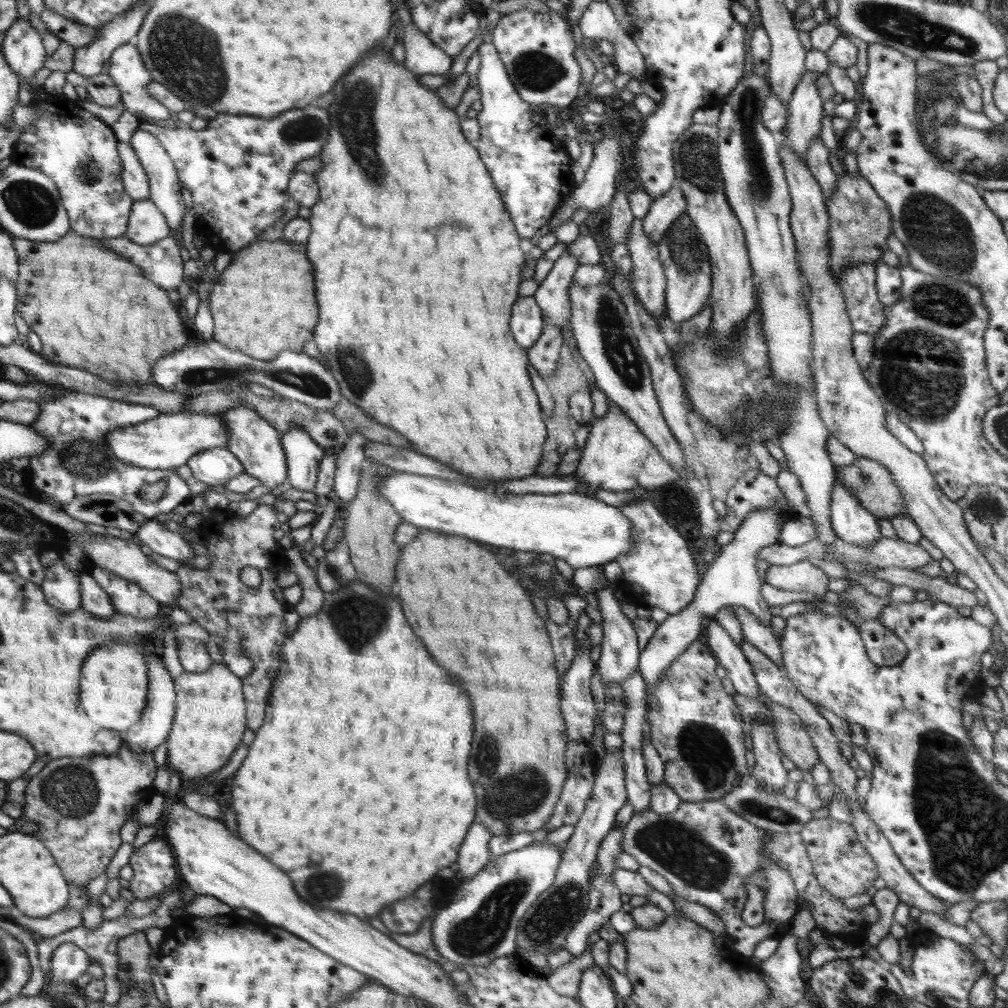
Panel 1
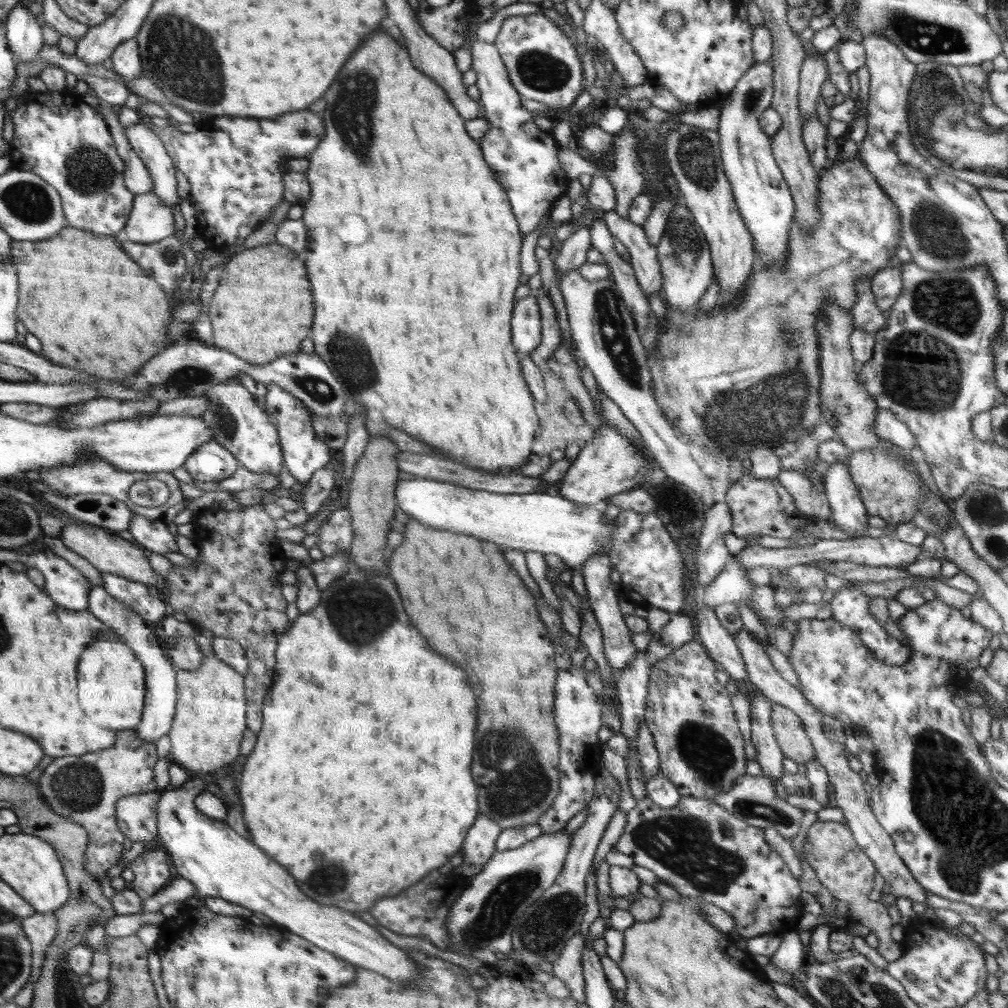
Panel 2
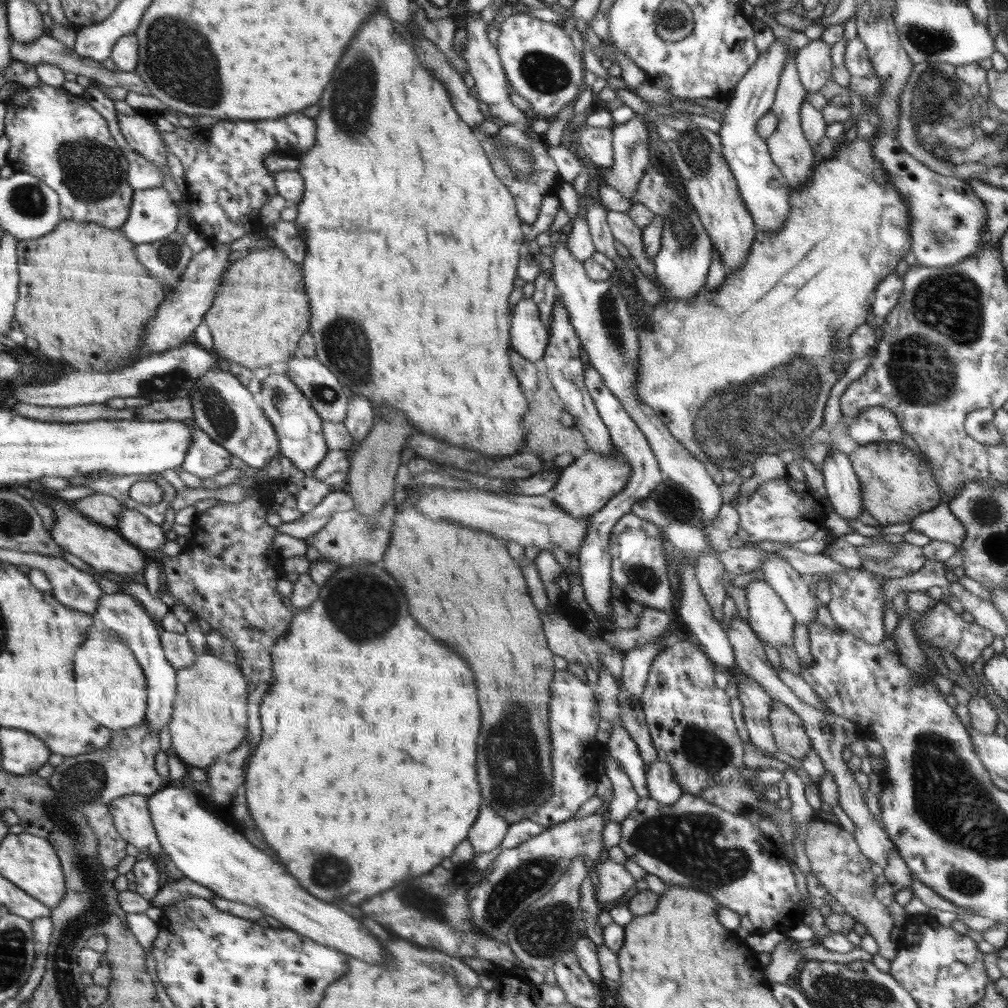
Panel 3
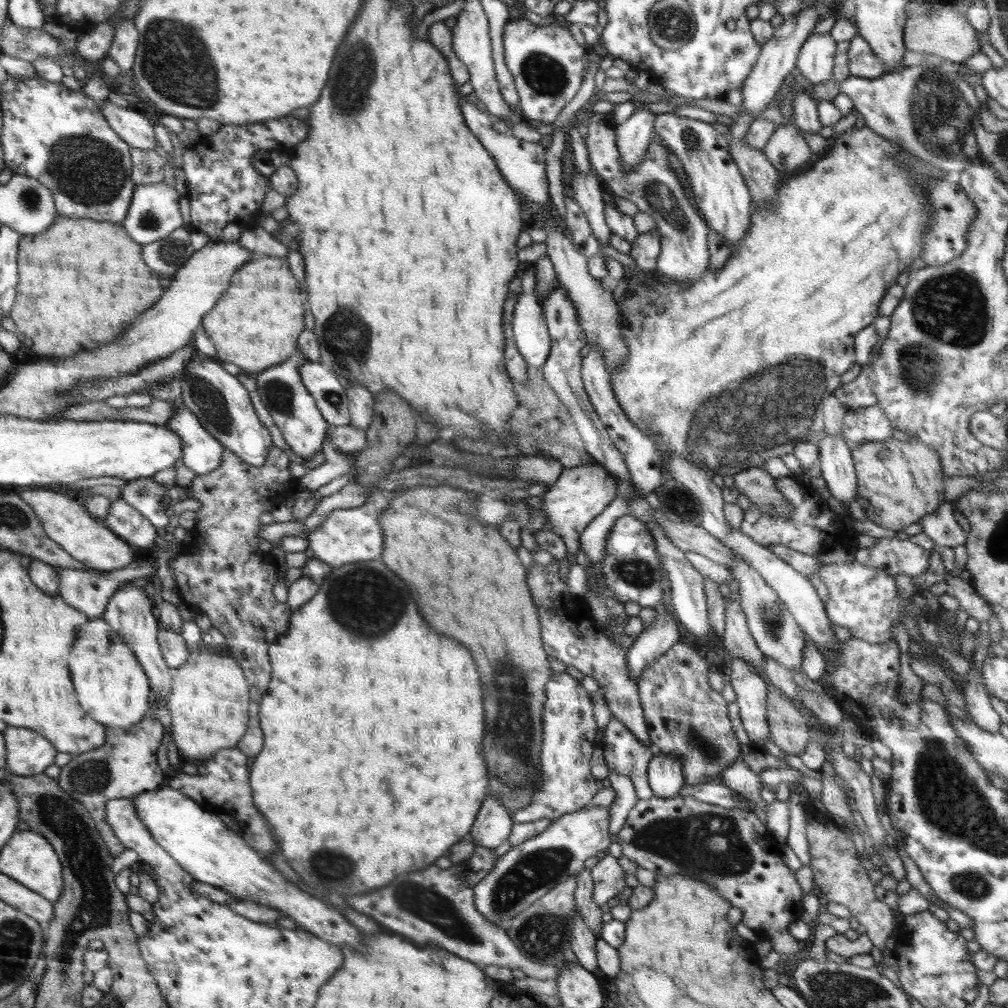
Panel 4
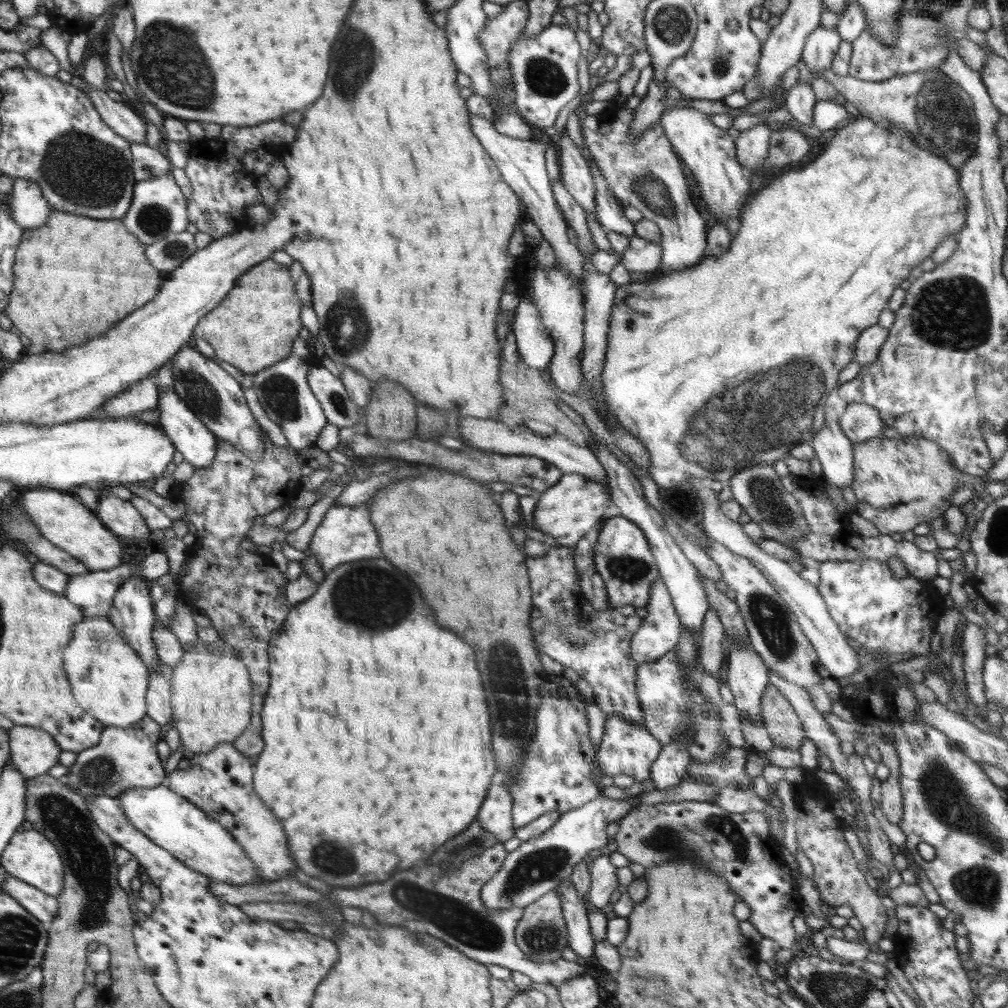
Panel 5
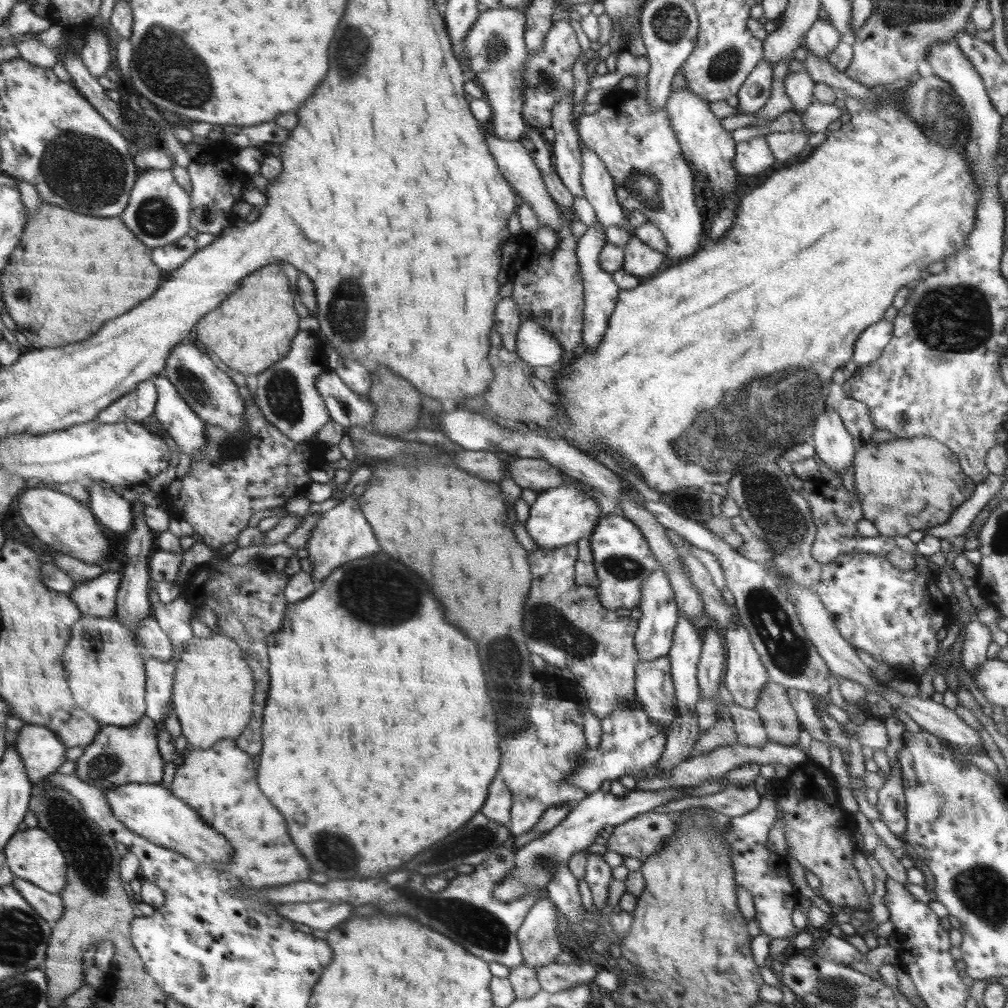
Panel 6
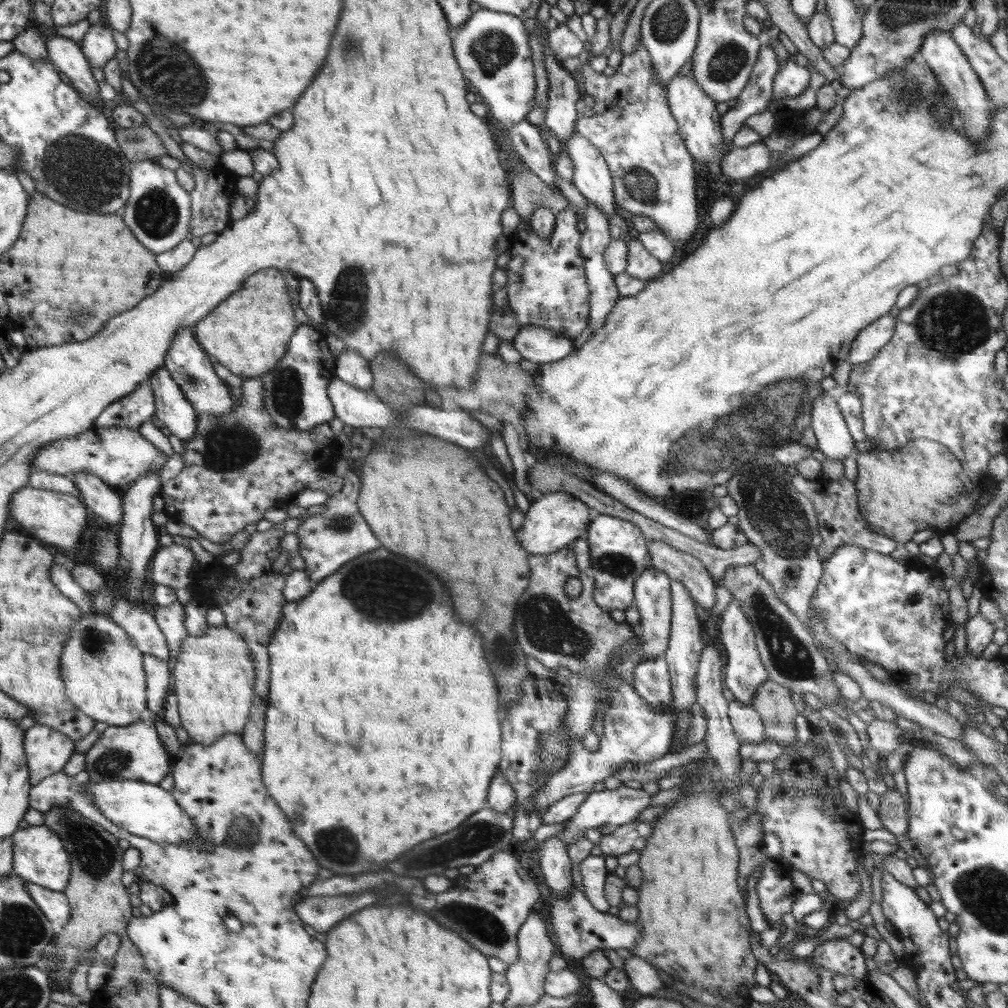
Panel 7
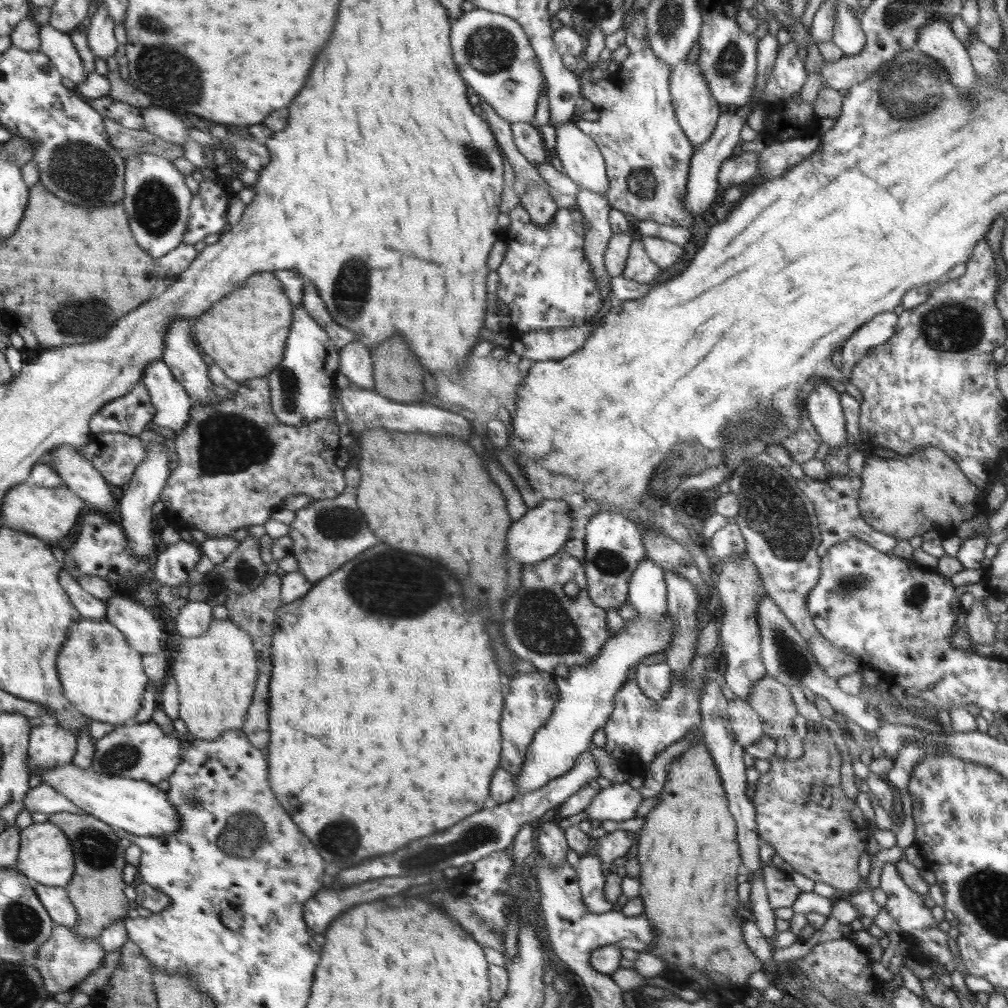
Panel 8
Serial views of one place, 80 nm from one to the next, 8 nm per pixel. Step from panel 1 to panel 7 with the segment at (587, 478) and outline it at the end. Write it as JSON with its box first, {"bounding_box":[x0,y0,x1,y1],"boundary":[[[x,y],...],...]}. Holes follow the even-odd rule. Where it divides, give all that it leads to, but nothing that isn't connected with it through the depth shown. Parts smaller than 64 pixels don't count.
{"bounding_box":[518,492,591,556],"boundary":[[[566,492],[545,493],[531,503],[518,530],[518,540],[528,556],[546,556],[572,544],[591,523],[588,505]]]}

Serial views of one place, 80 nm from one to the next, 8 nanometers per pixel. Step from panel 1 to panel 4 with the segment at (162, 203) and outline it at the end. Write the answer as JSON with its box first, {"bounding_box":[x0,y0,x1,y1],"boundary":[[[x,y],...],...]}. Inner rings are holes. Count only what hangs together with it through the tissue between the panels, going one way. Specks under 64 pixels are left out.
{"bounding_box":[100,100,156,152],"boundary":[[[106,100],[100,110],[114,132],[131,148],[154,152],[156,147],[155,126],[139,107],[120,108]]]}

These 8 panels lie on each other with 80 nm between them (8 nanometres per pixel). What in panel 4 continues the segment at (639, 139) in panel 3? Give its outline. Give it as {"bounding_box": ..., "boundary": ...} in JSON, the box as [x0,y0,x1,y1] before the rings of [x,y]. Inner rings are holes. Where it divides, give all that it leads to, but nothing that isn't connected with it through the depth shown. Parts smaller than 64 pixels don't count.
{"bounding_box":[616,108,658,166],"boundary":[[[636,108],[633,116],[618,124],[616,148],[620,151],[623,166],[638,166],[646,155],[654,133],[654,120],[658,115],[645,108]]]}

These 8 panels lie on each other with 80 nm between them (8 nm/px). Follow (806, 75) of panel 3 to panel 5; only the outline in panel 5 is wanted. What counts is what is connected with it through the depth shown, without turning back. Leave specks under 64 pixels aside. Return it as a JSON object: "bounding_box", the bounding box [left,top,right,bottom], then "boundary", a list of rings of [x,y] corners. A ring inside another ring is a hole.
{"bounding_box":[801,26,841,76],"boundary":[[[819,26],[808,35],[801,58],[814,76],[815,72],[823,72],[831,68],[831,62],[838,50],[841,38],[836,29]]]}

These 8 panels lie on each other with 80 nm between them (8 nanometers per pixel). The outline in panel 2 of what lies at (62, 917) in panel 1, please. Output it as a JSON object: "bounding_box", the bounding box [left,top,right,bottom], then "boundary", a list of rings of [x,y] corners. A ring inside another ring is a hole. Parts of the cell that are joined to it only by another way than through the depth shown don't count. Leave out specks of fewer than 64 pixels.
{"bounding_box":[22,913,58,985],"boundary":[[[37,913],[22,919],[22,925],[24,925],[28,939],[32,942],[32,975],[29,983],[34,985],[41,973],[46,948],[50,946],[58,932],[58,921],[54,913],[43,915]]]}

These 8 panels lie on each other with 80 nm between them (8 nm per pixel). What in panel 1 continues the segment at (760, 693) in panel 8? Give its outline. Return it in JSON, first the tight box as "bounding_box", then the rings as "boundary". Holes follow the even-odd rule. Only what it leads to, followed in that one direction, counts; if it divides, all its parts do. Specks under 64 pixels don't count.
{"bounding_box":[772,703,819,770],"boundary":[[[773,703],[772,714],[775,738],[781,751],[801,770],[812,770],[818,763],[819,754],[806,732],[802,720],[788,708]]]}

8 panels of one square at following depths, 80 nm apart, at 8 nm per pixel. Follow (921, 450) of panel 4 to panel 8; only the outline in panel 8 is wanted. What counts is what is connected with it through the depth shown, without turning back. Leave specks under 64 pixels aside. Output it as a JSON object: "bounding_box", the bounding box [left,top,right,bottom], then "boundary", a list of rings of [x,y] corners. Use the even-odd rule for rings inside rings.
{"bounding_box":[859,447,985,540],"boundary":[[[924,447],[897,458],[874,454],[865,457],[859,496],[862,518],[876,531],[897,540],[909,540],[928,530],[940,531],[944,522],[946,530],[957,529],[964,520],[985,512],[985,494],[958,468],[941,448]]]}

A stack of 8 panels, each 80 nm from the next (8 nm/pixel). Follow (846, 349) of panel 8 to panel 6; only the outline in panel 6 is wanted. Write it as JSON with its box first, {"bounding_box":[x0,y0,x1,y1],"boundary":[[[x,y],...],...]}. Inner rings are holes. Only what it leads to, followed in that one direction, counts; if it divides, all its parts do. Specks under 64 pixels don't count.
{"bounding_box":[852,319,893,367],"boundary":[[[886,319],[879,320],[865,328],[855,342],[852,361],[858,367],[868,365],[877,360],[882,349],[893,338],[893,322]]]}

